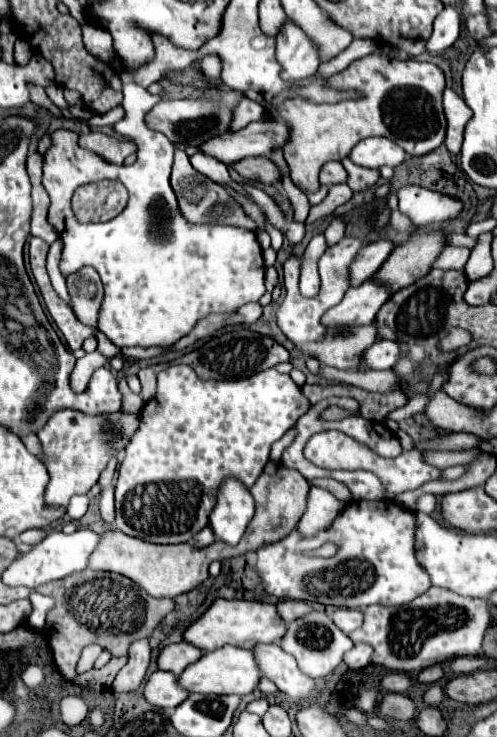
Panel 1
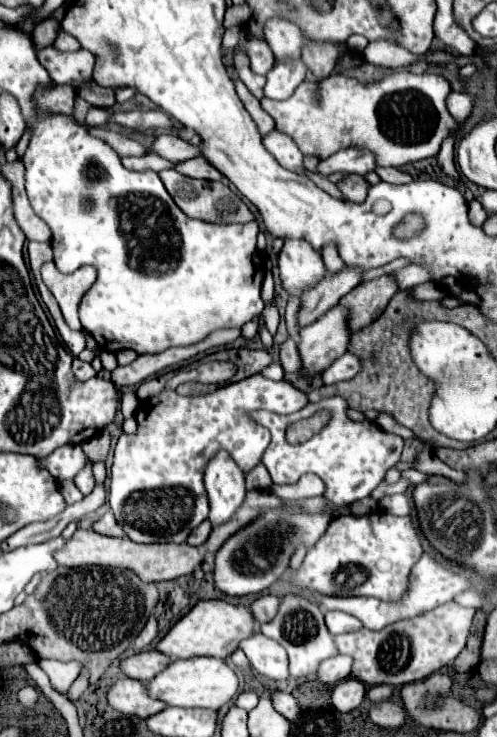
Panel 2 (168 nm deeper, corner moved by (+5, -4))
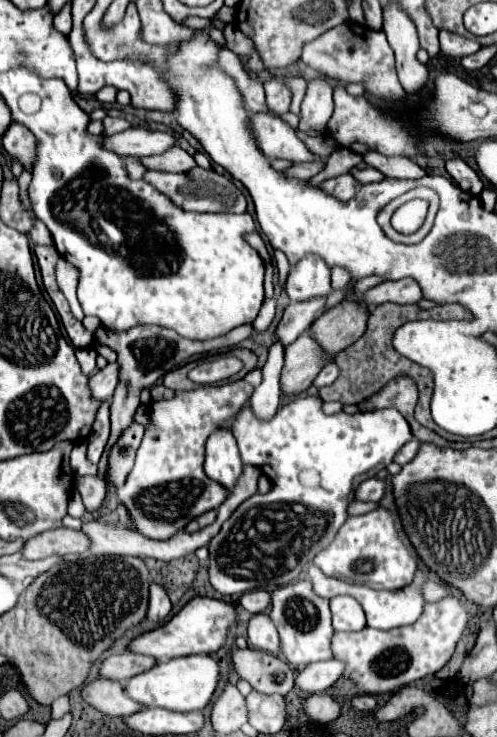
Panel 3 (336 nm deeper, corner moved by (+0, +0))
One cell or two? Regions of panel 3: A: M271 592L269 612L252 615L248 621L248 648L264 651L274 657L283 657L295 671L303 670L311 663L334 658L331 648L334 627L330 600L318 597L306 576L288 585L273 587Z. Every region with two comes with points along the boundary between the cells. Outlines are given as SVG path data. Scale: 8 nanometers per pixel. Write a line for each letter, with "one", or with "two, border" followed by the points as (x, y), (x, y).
A: two, border (267, 612), (270, 621), (277, 631), (280, 650), (283, 656)

